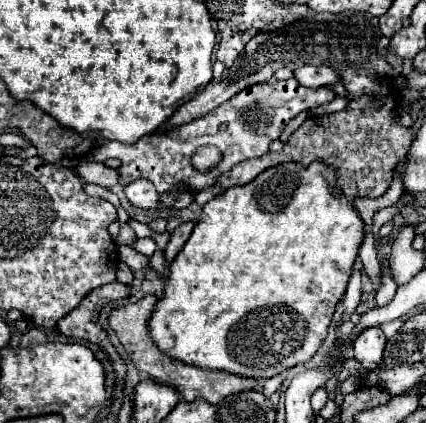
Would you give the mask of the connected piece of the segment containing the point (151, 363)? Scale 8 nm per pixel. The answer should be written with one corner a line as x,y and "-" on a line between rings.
143,296
139,302
135,304
125,304
115,308
109,314
109,324
111,328
117,332
121,344
125,346
129,358
135,362
135,366
141,372
147,372
153,380
157,382
165,382
171,384
179,390
179,394
183,396
183,400
193,402
195,398
203,398
209,404
217,404
221,398
229,396
229,394
237,394
237,392
245,392
245,390
253,390
257,386
257,380
253,378
245,378
245,376
233,376
231,372
213,372
213,370
203,370
179,360
173,360
171,356
165,356
157,344
153,344
151,334
149,334
149,318
153,314
153,308
157,304
157,296

